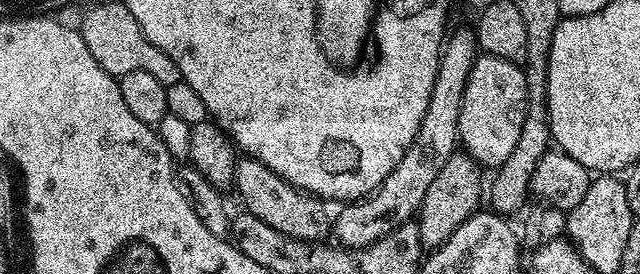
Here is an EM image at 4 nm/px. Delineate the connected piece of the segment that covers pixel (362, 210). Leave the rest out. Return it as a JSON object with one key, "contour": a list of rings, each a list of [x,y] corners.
{"contour":[[[472,27],[461,28],[457,33],[450,35],[444,41],[441,61],[437,67],[437,77],[435,78],[435,86],[431,90],[431,102],[427,106],[427,114],[423,118],[423,122],[419,126],[419,130],[415,134],[415,138],[411,142],[411,146],[407,150],[407,154],[403,154],[403,158],[399,158],[399,166],[395,166],[395,170],[391,170],[391,174],[387,174],[385,181],[380,184],[370,196],[364,197],[356,202],[349,202],[344,205],[345,208],[331,224],[331,232],[336,243],[344,249],[348,250],[364,250],[370,248],[375,242],[379,242],[379,238],[383,238],[387,234],[391,234],[391,230],[395,230],[399,226],[410,223],[418,215],[424,195],[430,189],[432,182],[438,177],[443,166],[447,165],[447,160],[458,151],[459,137],[457,135],[457,127],[459,126],[459,106],[463,102],[463,90],[467,86],[467,78],[473,69],[473,63],[477,60],[479,49],[477,47],[477,33]]]}

